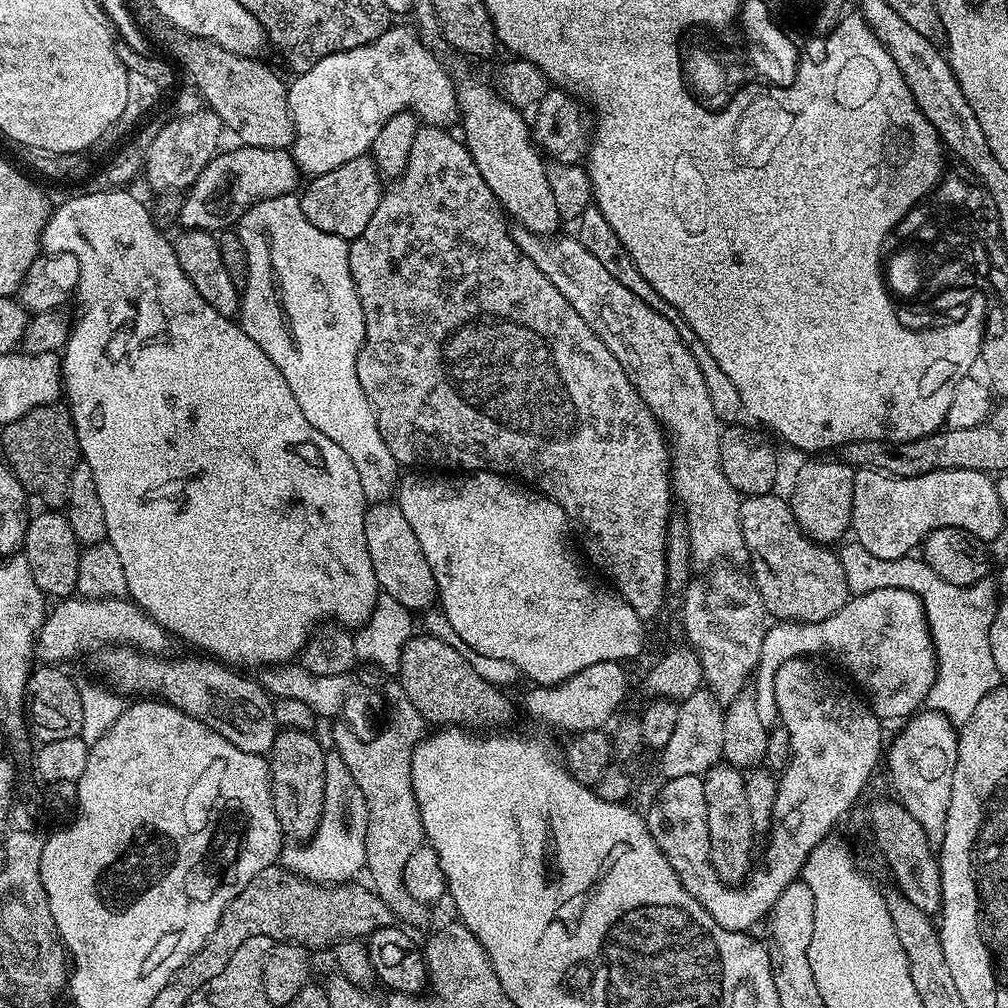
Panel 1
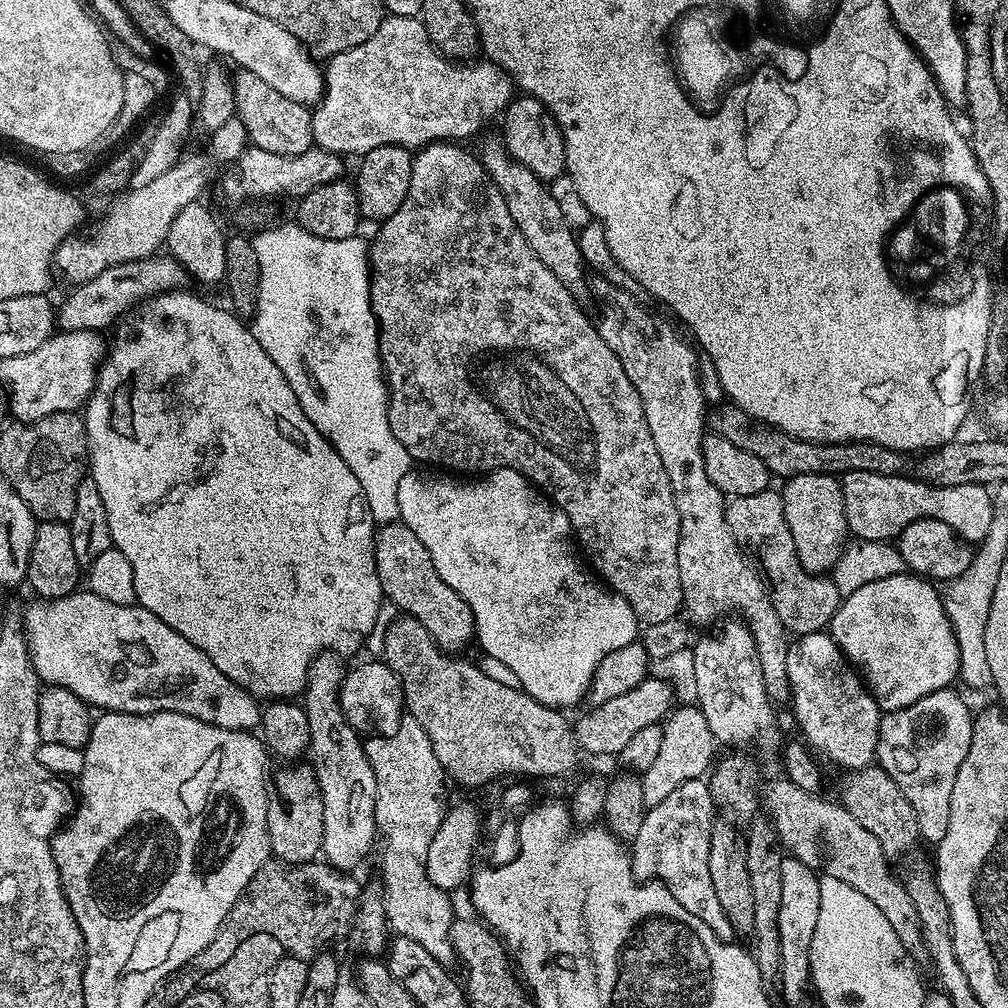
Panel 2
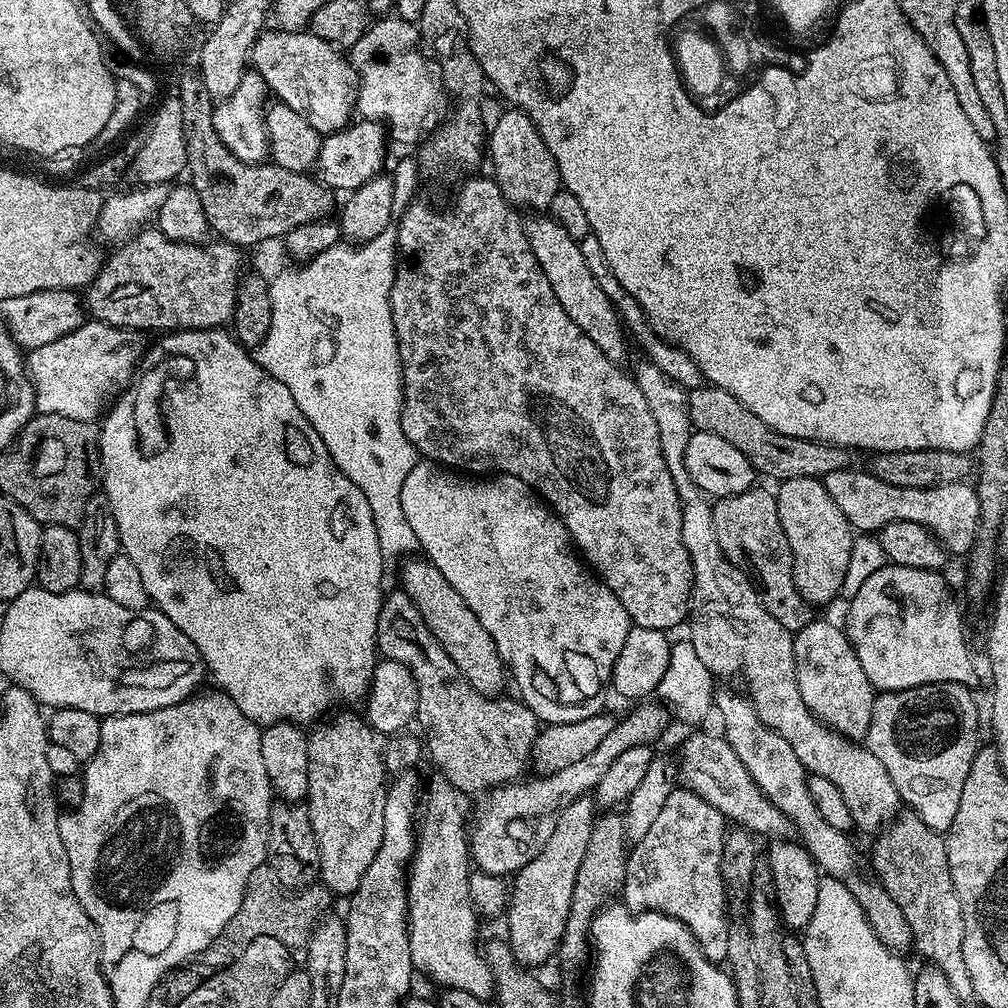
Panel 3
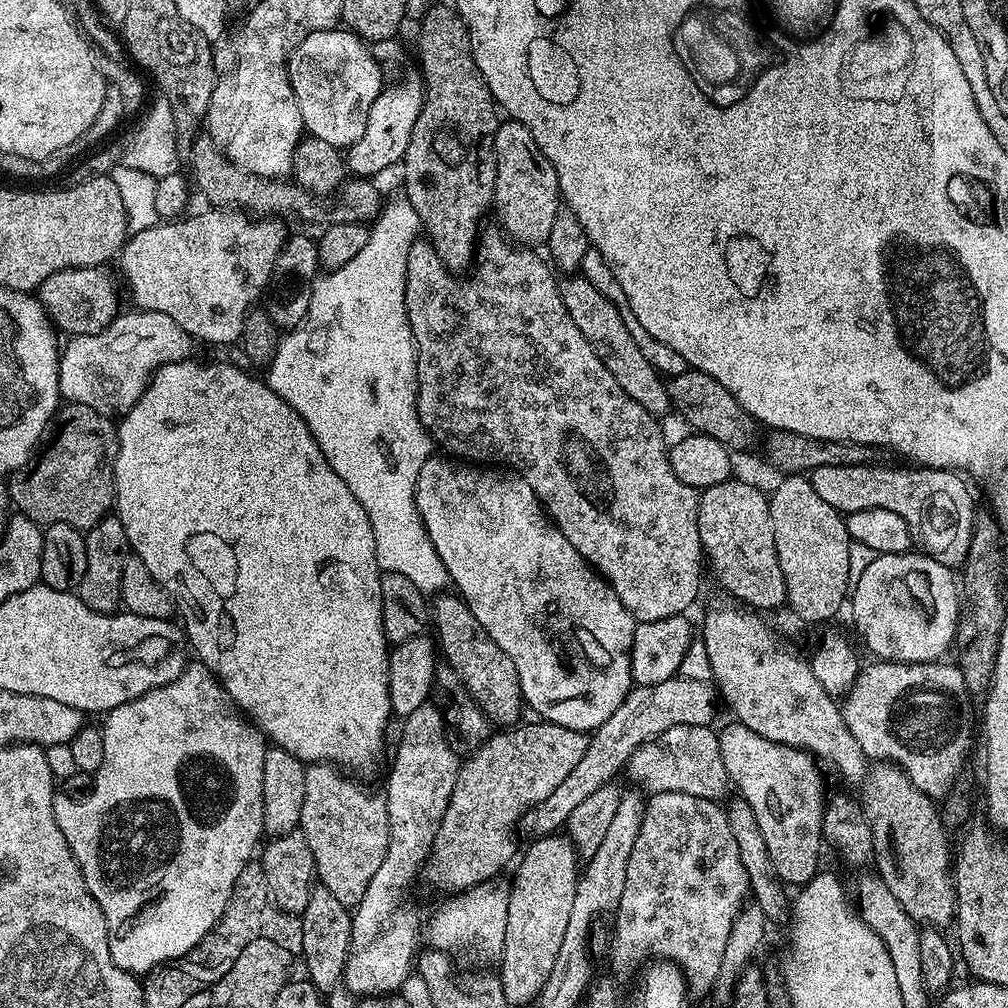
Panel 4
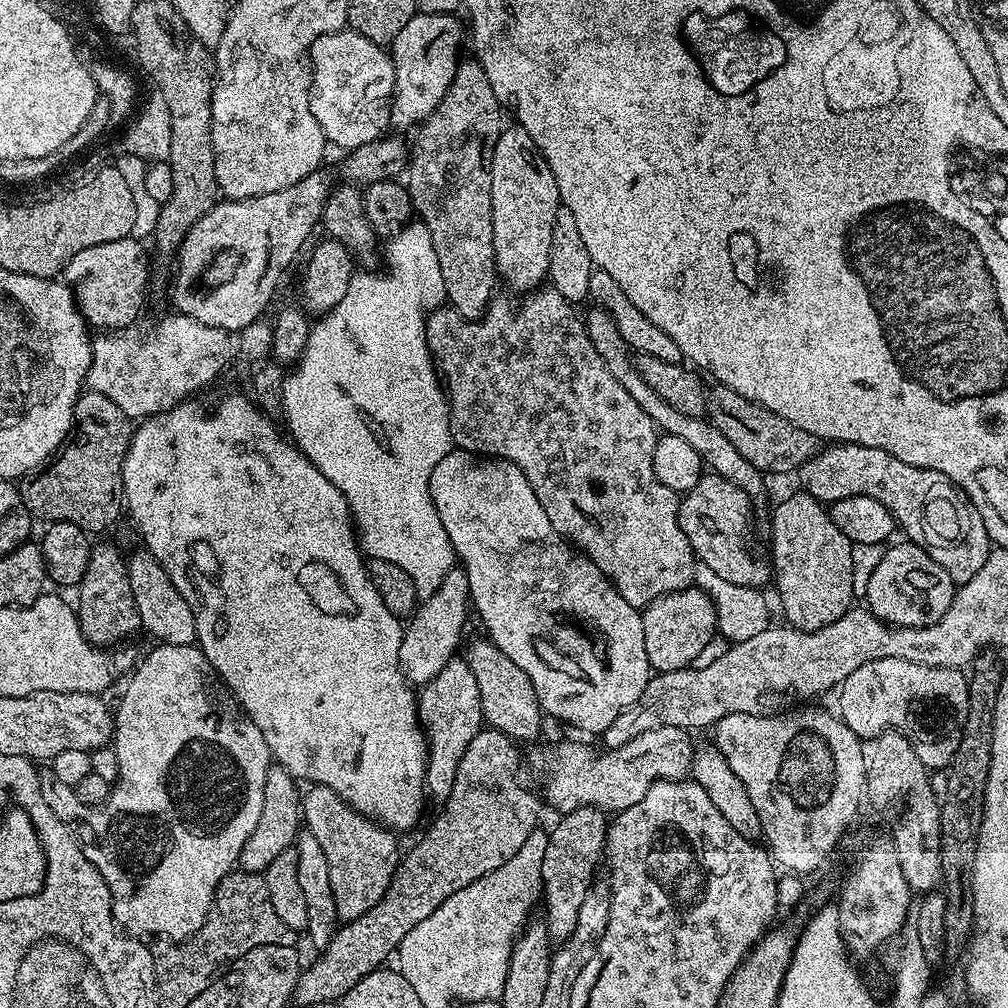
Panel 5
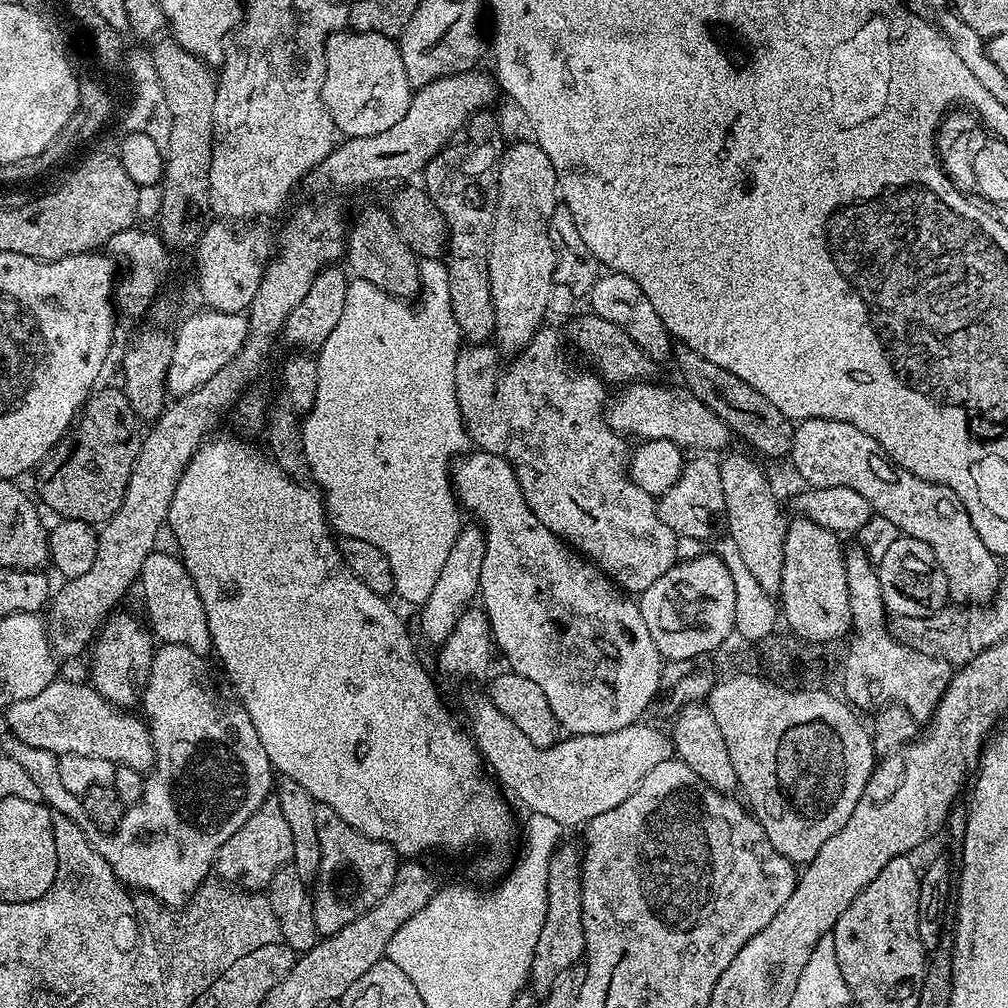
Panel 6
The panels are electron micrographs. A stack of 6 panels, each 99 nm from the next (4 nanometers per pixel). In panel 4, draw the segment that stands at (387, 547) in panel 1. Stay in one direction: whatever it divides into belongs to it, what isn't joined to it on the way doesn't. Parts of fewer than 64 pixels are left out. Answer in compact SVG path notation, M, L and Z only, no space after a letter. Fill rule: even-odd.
M440 594L435 597L436 601L430 604L430 620L436 623L436 636L438 652L446 659L447 667L456 671L460 677L463 691L470 697L472 703L477 704L483 710L493 725L512 726L521 719L520 711L525 711L524 695L520 692L518 682L518 670L514 670L514 662L506 658L506 654L490 638L490 634L474 618L474 614L468 609L465 600L459 595ZM440 639L440 640L439 640ZM517 719L517 720L516 720Z

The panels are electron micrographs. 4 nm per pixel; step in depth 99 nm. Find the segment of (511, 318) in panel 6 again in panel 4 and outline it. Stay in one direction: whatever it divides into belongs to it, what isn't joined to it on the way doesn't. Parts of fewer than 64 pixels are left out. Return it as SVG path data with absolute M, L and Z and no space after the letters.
M511 118L505 119L496 129L496 194L494 197L494 213L500 221L499 227L509 240L521 246L544 246L550 238L550 230L554 226L556 213L562 207L562 197L558 186L558 174L554 174L554 166L550 166L550 158L538 150L538 142L534 142L534 134L526 126Z

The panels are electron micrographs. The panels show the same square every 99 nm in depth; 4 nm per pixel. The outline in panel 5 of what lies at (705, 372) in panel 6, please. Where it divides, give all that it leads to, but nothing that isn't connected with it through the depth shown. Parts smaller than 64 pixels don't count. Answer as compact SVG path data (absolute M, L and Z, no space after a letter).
M713 383L706 392L706 416L722 434L734 445L734 450L750 462L758 471L765 474L771 472L795 473L801 464L821 451L821 441L814 434L794 426L794 422L786 422L782 414L774 414L766 406L754 402L750 398L742 398L738 390L730 390L724 384Z

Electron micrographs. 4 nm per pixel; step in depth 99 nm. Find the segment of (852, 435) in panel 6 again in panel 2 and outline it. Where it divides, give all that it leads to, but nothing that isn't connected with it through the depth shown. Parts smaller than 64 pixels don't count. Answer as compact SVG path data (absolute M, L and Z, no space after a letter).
M851 472L842 477L840 485L846 506L848 531L858 540L891 541L918 518L934 518L946 522L946 526L953 528L962 539L969 542L984 540L986 530L990 530L992 492L982 484L936 486L923 484L908 474L883 476Z

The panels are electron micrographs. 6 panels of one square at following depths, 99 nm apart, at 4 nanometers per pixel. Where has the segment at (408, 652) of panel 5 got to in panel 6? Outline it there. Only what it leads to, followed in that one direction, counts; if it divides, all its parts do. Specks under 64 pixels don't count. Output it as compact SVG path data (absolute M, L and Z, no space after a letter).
M461 527L458 538L454 538L454 547L450 549L450 558L442 566L442 574L430 592L430 598L419 609L420 628L424 636L435 646L443 646L450 638L458 618L477 599L482 578L482 564L486 559L486 542L483 527Z

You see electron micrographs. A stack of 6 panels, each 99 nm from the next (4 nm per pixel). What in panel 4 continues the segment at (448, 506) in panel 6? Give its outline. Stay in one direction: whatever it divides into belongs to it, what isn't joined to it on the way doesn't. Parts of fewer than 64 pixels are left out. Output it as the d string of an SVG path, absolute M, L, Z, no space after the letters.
M396 190L396 192L390 193L389 196L387 193L380 214L371 225L366 246L362 246L361 252L353 260L346 262L346 266L331 269L327 274L321 275L316 283L312 285L310 306L306 318L298 327L291 329L279 341L276 353L266 365L266 372L268 372L266 383L274 390L274 394L281 396L304 419L310 434L318 442L326 462L330 462L334 474L338 474L338 478L342 478L342 482L346 482L346 486L350 486L350 494L354 494L354 498L358 498L362 510L366 510L366 518L370 518L370 526L374 530L374 550L376 551L376 561L381 573L403 574L405 578L410 578L410 582L414 582L414 586L418 586L420 592L440 594L449 587L448 571L446 566L442 566L442 558L438 558L438 550L434 550L434 542L430 542L428 531L424 528L422 518L416 509L418 470L422 470L422 466L427 462L429 456L433 455L434 441L422 426L416 409L416 346L412 342L412 331L410 330L410 322L406 314L406 302L404 301L406 262L410 250L415 246L421 232L422 225L418 218L418 210L414 210L414 206L410 206L408 196L403 190Z

